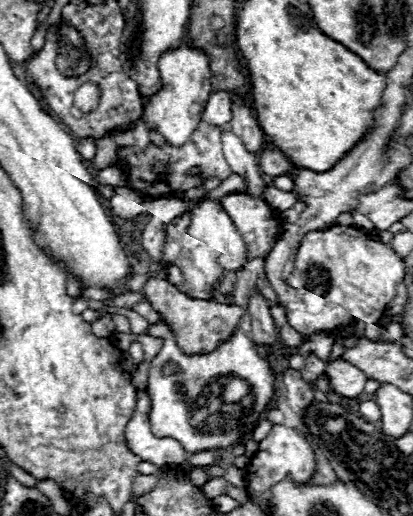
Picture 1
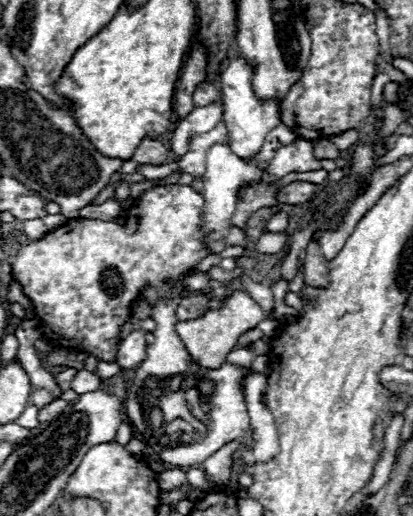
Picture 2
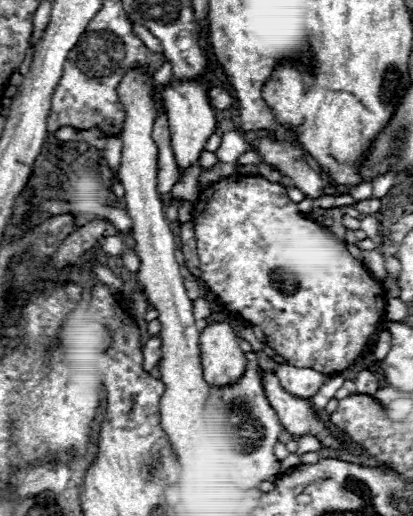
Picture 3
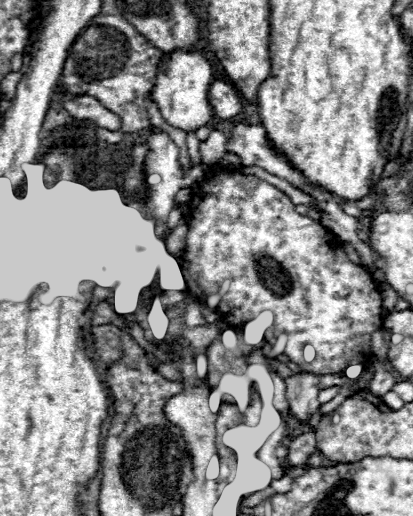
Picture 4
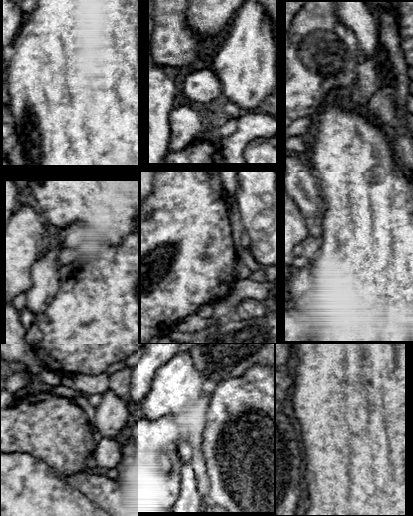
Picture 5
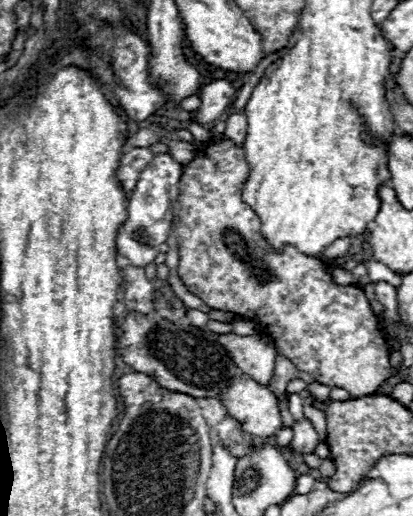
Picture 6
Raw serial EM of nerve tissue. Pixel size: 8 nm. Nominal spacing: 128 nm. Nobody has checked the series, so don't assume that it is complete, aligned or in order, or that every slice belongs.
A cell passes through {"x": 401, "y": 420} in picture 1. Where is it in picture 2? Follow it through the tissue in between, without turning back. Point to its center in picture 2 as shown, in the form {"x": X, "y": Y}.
{"x": 10, "y": 394}

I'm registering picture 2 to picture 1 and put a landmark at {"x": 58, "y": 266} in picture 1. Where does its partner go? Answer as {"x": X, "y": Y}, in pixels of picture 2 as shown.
{"x": 343, "y": 272}

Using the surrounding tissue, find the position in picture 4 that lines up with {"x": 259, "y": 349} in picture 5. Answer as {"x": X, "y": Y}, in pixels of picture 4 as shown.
{"x": 152, "y": 353}

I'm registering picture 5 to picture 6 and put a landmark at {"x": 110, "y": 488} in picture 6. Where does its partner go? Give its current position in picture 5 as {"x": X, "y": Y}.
{"x": 293, "y": 486}

